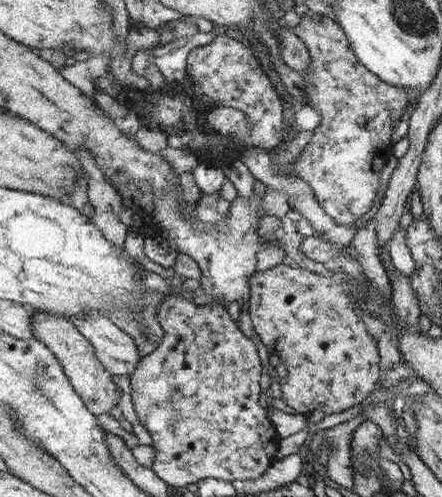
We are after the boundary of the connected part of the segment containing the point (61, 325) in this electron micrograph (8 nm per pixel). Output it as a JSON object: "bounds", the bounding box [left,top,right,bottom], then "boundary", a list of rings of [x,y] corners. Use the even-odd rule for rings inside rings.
{"bounds":[33,308,120,417],"boundary":[[[39,308],[33,309],[35,339],[47,343],[55,354],[61,359],[66,373],[73,379],[74,387],[86,399],[87,406],[100,417],[118,406],[120,392],[118,386],[113,382],[113,375],[104,369],[103,361],[97,356],[93,342],[79,332],[78,326],[68,317],[59,316],[55,312],[46,312]]]}

